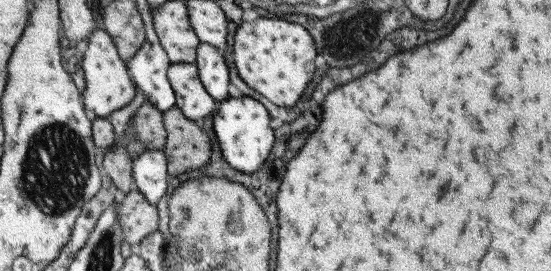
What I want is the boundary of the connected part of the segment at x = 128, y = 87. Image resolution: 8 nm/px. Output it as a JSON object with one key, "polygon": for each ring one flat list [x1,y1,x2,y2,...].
{"polygon":[[95,29,88,37,87,50,76,60,78,70,85,75,87,84,82,94,83,105,99,118,109,117,113,111,127,107,137,95,136,85,128,75,127,63,121,60,117,46,105,30]]}

